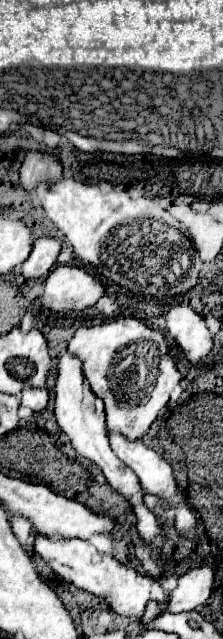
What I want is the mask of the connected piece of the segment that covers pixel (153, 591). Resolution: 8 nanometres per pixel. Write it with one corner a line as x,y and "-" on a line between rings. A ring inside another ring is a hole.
38,537
34,543
34,551
52,567
54,573
58,573
64,581
74,583
78,589
84,589
96,597
102,597
108,607
118,613
124,615
128,619
134,621
142,621
144,609
148,605
148,601
156,601
156,603
168,603
168,593
160,589
160,583
154,581
152,577
140,575
134,569
122,565
120,561
116,561
112,555
104,555
100,551
96,551
90,543
82,541
82,539
70,539
70,541
54,541
48,537

